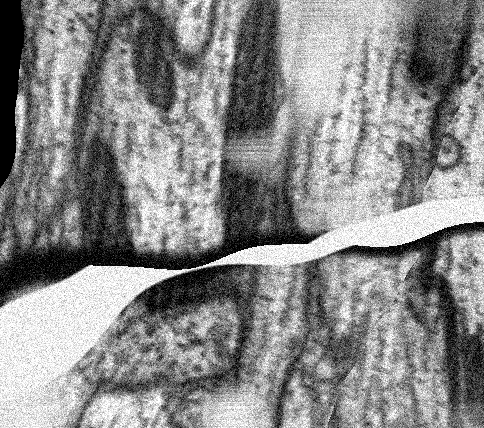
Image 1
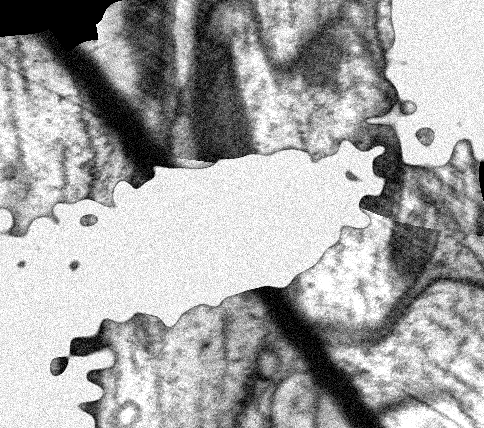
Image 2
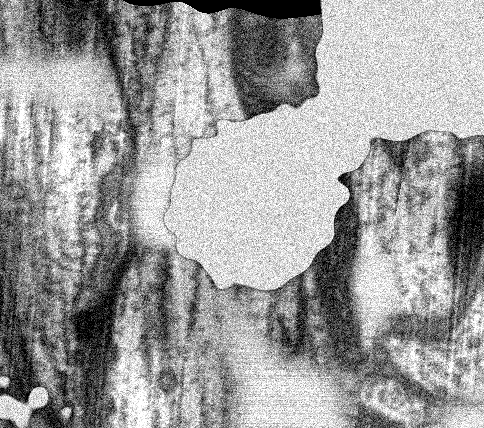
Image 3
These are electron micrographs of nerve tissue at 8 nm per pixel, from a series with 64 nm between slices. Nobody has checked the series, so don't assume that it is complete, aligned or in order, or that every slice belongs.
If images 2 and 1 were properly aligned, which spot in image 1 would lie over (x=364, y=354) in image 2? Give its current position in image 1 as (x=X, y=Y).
(x=162, y=334)

